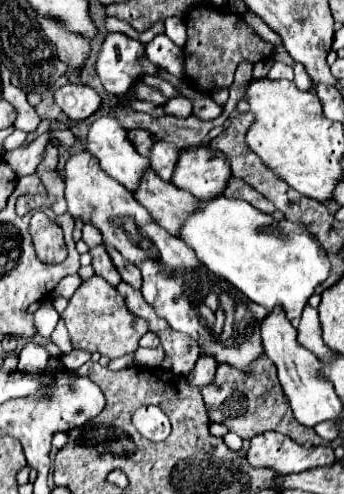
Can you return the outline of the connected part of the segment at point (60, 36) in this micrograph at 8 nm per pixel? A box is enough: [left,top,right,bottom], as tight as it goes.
[38,16,90,70]

